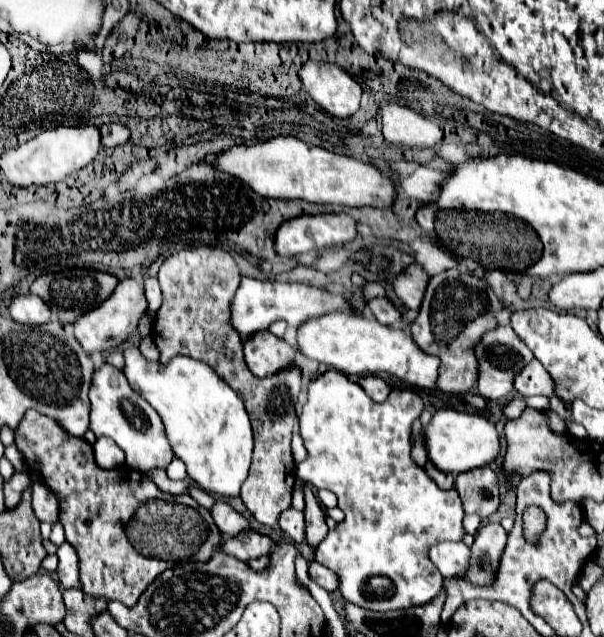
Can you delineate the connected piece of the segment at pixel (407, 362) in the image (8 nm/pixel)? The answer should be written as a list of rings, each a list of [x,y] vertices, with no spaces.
[[[328,313],[320,319],[310,319],[298,329],[298,349],[310,359],[330,365],[346,375],[388,373],[404,383],[422,389],[434,389],[438,379],[440,359],[424,353],[404,329],[394,329],[378,323],[374,317],[352,313]]]

